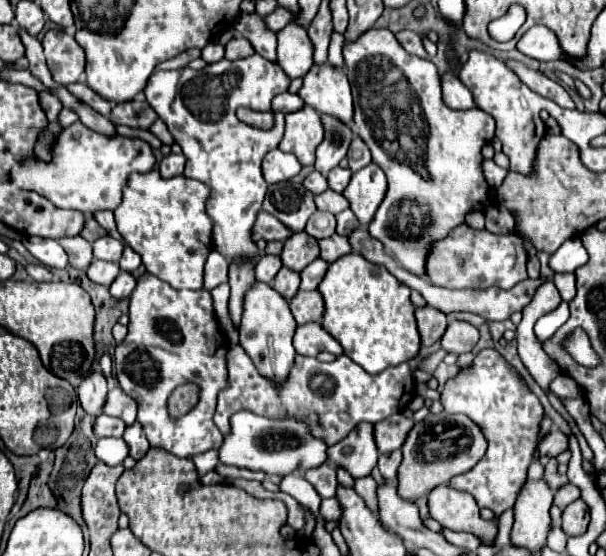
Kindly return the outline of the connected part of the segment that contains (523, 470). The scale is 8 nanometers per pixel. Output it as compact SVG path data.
M493 348L481 350L473 364L449 378L441 390L445 412L461 412L469 416L483 432L489 448L485 456L465 474L451 478L449 486L471 494L479 508L491 508L495 518L513 508L519 484L527 480L527 466L533 460L535 444L541 432L543 406L537 396L525 386L519 372Z

